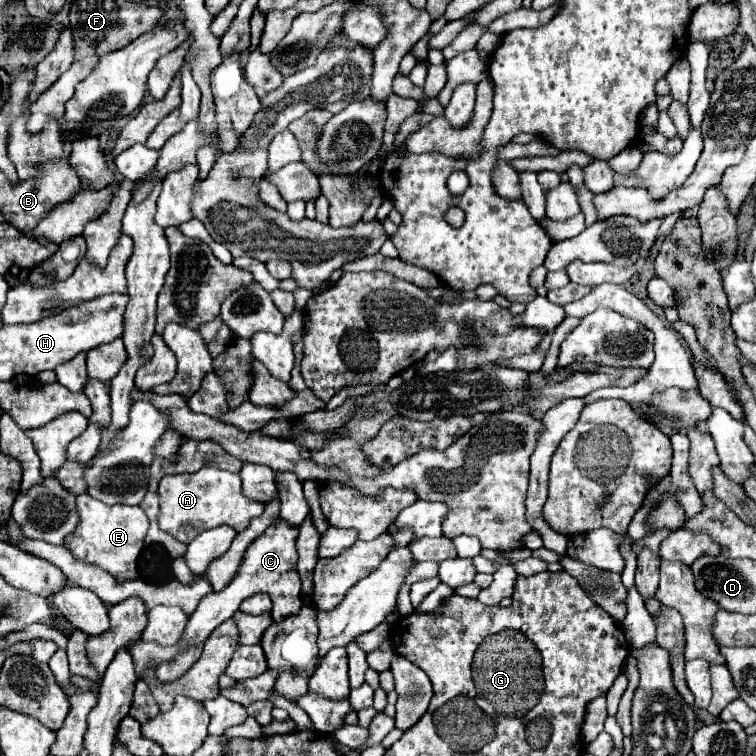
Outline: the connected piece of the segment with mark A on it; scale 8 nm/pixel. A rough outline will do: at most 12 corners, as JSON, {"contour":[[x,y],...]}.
{"contour":[[211,465],[161,479],[159,527],[183,543],[263,503]]}

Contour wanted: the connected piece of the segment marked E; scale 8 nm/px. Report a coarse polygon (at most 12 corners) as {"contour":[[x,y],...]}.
{"contour":[[77,497],[65,547],[135,579],[149,519],[141,507]]}

